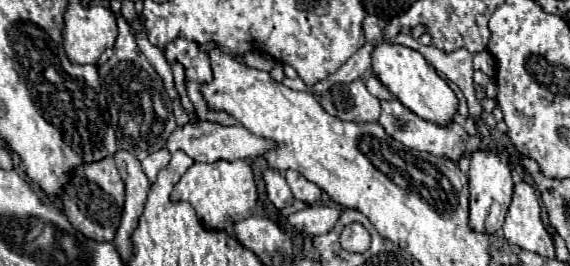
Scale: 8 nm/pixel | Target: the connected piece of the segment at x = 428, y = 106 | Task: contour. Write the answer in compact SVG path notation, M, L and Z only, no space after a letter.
M381 42L375 46L375 52L371 52L371 72L379 78L379 82L391 94L399 98L403 106L413 110L417 116L429 122L437 122L437 124L451 122L451 116L457 110L457 96L447 86L447 82L441 80L439 74L425 62L425 58L417 50L411 50L401 44Z

